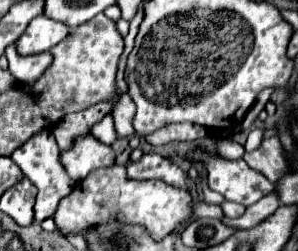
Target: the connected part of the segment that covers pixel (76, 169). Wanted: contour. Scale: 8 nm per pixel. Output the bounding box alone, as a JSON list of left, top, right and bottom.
[60,135,116,181]

